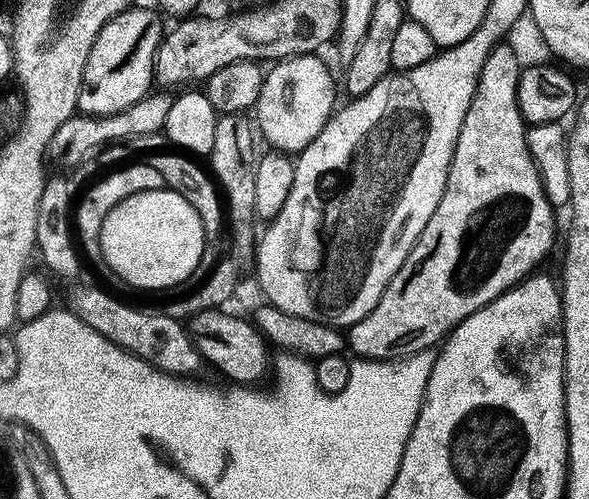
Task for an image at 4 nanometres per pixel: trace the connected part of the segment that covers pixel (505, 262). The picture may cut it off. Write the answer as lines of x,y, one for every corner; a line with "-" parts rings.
499,45
495,48
488,61
484,64
483,72
480,74
479,88
476,89
475,100
472,101
472,107
468,110
467,120
464,121
464,127
460,130
458,148
455,151
454,160
451,162
451,173
447,179
447,191
444,193
443,200
440,201
440,207
432,221
428,222
428,227
424,230
414,251
404,261
403,268
397,273
395,279
388,285
383,299
376,309
364,321
360,321
356,326
349,328
348,347
351,352
355,351
358,359
380,359
383,361
405,361
411,355
419,355
422,351
428,351
437,348
449,336
451,331
462,324
472,313
484,309
492,301
496,301
506,291
511,291
518,284
529,279
531,275
539,270
538,267
550,255
550,250
554,247
554,238
557,237
558,223
554,220
554,207
551,196
546,194
546,185
541,173
538,171
538,163
532,157
530,146
526,140
528,124
522,118
520,105
517,99
517,86
520,85
521,75
523,73
523,64
518,64
518,55
509,45

